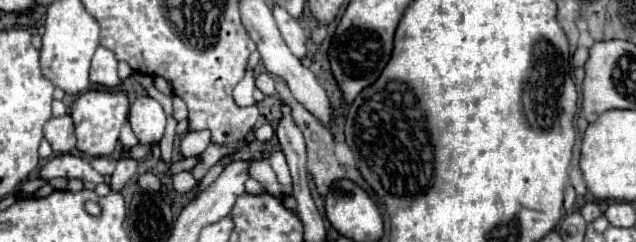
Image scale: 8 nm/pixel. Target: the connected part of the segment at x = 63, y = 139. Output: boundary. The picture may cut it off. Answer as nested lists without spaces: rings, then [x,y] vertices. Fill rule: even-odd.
[[[69,114],[61,118],[49,118],[43,128],[45,138],[49,140],[51,148],[55,154],[67,154],[75,148],[75,130],[73,130],[73,120]]]

